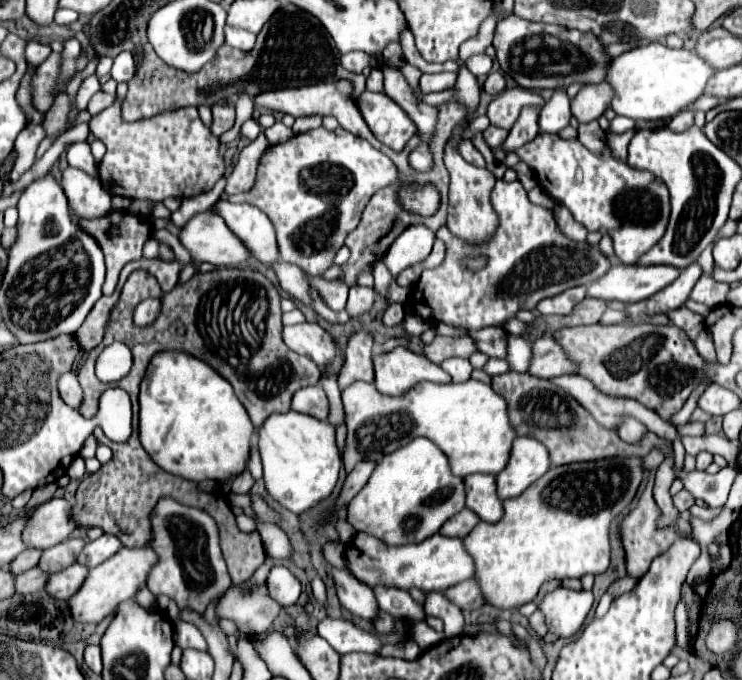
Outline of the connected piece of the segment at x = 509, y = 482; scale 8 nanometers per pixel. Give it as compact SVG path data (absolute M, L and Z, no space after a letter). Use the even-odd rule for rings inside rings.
M521 436L513 442L511 458L505 470L497 474L497 494L501 500L523 494L551 468L551 456L539 440Z

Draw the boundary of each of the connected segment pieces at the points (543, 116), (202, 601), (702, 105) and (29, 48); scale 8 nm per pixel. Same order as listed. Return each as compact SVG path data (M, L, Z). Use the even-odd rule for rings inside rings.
M555 92L539 114L539 132L558 133L561 128L569 126L569 118L571 118L571 106L567 94Z
M163 496L151 514L155 540L151 548L159 554L159 562L153 566L147 588L155 596L169 596L177 602L181 610L189 608L195 612L205 612L205 608L221 598L231 588L231 578L219 548L219 528L207 512L191 508Z
M701 96L699 98L699 102L695 102L693 106L689 106L691 110L703 110L703 112L707 112L707 110L711 110L711 108L715 108L715 106L719 106L721 104L721 100L717 98L717 96Z
M27 40L25 46L25 60L33 66L39 66L47 56L51 54L51 48L47 44L41 44L37 40Z

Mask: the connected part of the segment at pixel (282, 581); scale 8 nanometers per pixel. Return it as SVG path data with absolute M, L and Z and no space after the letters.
M275 566L271 570L267 578L267 588L269 588L271 598L277 600L281 606L295 604L301 594L301 584L287 566Z

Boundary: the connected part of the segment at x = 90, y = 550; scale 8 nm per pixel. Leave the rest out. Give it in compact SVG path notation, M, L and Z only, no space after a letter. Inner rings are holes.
M103 534L101 538L89 542L89 544L83 548L83 552L81 552L81 556L77 558L77 562L85 564L85 566L89 566L89 568L95 568L95 566L99 566L101 562L105 562L107 558L111 558L115 552L119 552L121 546L123 546L123 544L121 544L121 540L119 540L117 536Z

